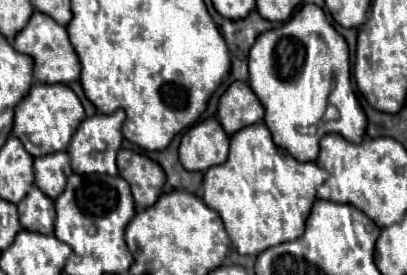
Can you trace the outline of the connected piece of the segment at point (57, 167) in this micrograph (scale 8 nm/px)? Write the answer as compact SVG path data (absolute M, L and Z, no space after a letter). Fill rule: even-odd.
M54 152L34 158L34 174L36 186L54 200L58 198L58 194L62 194L62 190L66 188L66 180L72 174L70 156L66 152Z

